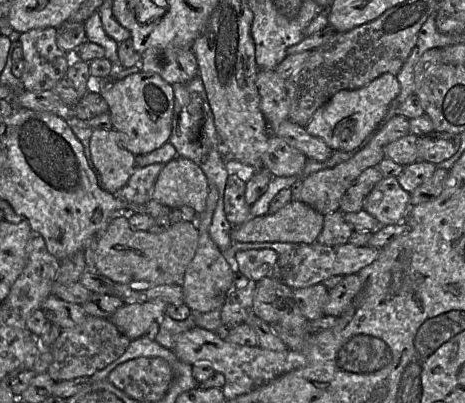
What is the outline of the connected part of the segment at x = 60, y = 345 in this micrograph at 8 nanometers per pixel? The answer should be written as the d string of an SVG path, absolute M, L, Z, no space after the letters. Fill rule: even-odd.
M88 316L83 323L62 330L51 347L53 362L47 373L55 382L92 376L122 356L130 342L109 319Z

